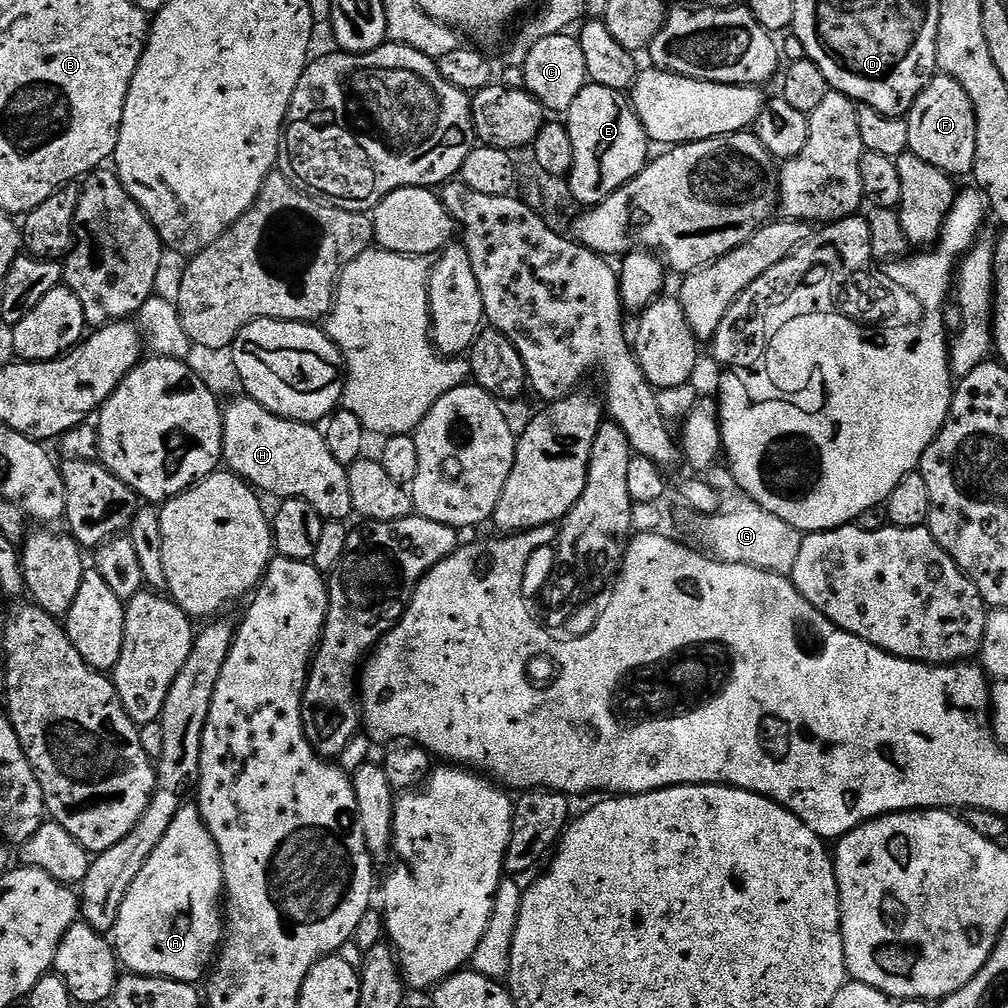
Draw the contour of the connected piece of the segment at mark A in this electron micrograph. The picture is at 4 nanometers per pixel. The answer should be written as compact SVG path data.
M185 806L170 822L170 830L150 854L142 874L130 886L126 902L122 902L114 929L119 963L140 976L165 976L187 984L203 981L226 931L223 896L224 871L214 838L200 817L199 807Z

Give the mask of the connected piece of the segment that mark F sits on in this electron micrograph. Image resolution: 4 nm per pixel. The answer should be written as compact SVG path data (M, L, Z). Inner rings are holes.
M943 74L933 76L912 103L906 119L909 153L951 178L967 177L971 173L976 161L976 115L966 90L962 90L954 78Z

